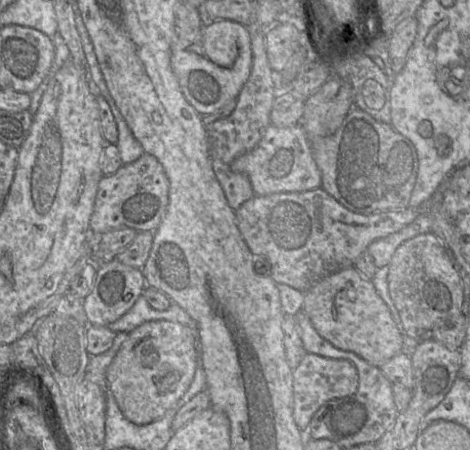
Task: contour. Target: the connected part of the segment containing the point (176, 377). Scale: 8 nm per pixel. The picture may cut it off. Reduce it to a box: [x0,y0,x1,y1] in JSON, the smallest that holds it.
[106,321,197,425]

